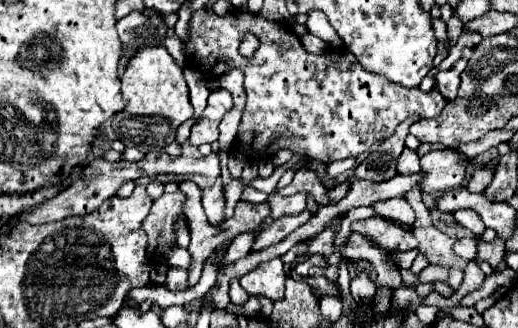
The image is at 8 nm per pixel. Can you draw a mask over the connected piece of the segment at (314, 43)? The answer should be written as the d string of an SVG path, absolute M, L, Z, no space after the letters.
M306 34L306 36L302 36L300 40L302 40L304 48L306 48L308 52L312 52L312 54L316 54L316 52L326 52L326 50L328 50L328 44L326 44L324 40L320 40L318 36L314 36L314 34Z

